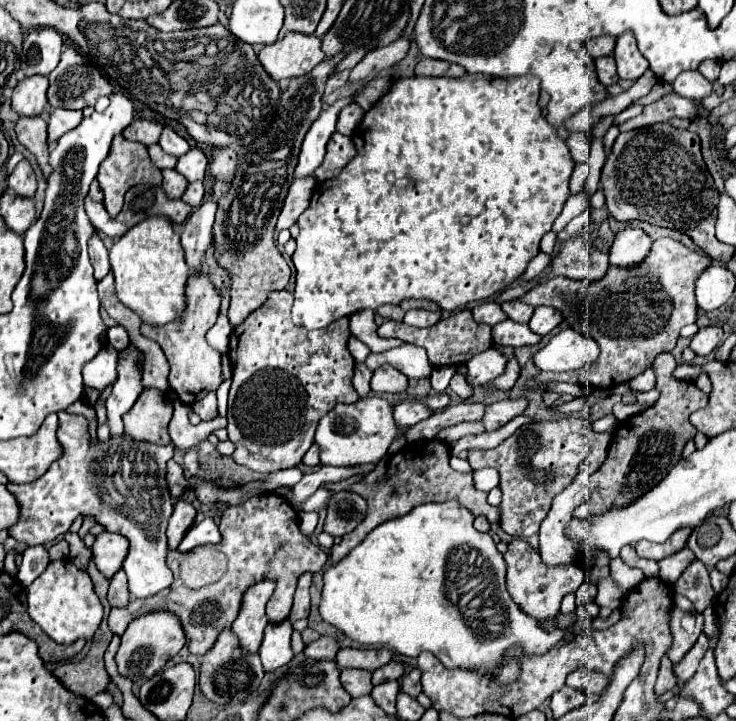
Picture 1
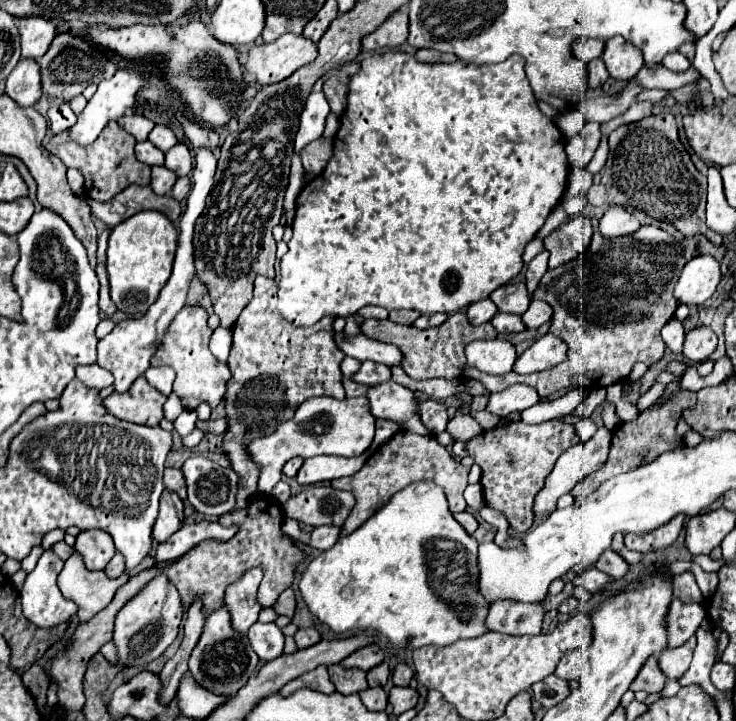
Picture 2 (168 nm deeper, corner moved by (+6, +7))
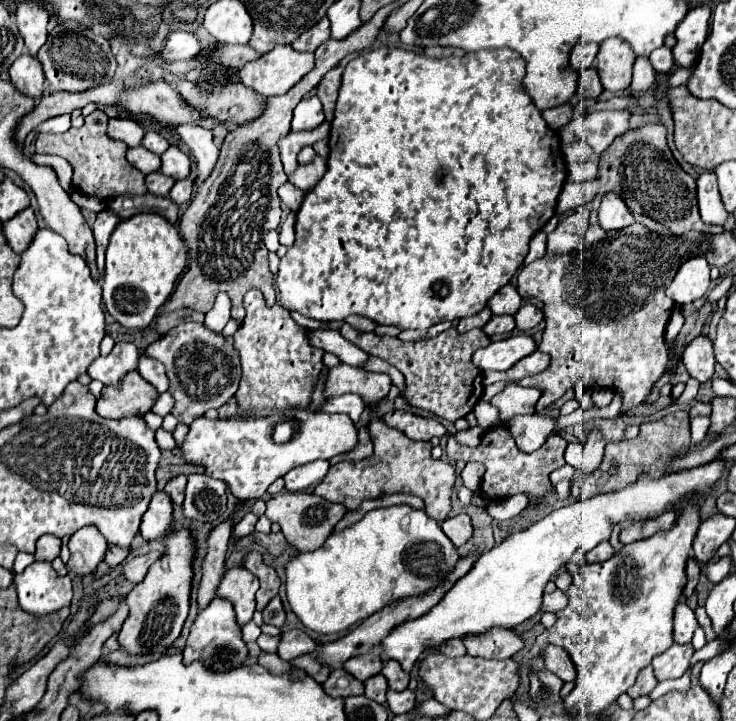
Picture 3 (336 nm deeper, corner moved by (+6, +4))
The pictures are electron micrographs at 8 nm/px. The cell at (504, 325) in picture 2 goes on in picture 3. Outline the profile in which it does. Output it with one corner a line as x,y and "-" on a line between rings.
511,315
491,317
491,319
485,323
485,327
483,327
483,331
485,331
489,337
493,337
493,335
507,335
507,333
511,333
513,329
515,329
515,319
513,319

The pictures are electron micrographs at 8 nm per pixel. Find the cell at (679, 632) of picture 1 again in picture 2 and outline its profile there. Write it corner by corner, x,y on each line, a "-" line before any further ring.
673,598
665,616
665,628
669,638
667,648
683,646
701,626
703,618
705,618
705,608
701,604
683,604
681,600

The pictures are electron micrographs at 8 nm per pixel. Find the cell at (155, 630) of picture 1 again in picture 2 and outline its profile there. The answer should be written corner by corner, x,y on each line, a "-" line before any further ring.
161,574
153,578
135,598
131,598
115,618
115,636
117,658
125,666
145,666
159,658
167,646
177,638
179,624
183,618
181,598
177,588

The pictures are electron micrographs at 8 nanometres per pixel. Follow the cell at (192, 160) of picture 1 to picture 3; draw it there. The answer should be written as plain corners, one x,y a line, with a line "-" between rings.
175,145
167,149
165,155
161,155
161,169
163,175
169,175
173,179
185,179
191,171
191,159

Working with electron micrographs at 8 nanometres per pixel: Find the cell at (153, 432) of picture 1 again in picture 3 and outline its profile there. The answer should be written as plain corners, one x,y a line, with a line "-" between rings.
129,371
119,385
107,385
97,399
95,411
107,419
143,417
157,399
157,391
137,371

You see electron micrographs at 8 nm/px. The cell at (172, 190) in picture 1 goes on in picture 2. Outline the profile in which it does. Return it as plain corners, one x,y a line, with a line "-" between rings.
153,166
151,188
155,190
155,194
171,194
175,180
177,180
177,176
169,168
165,168
165,166

